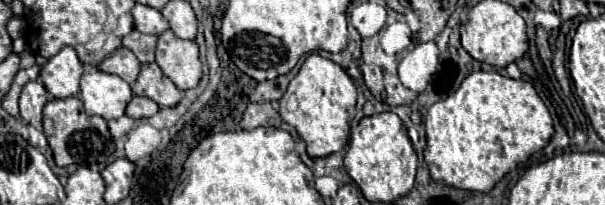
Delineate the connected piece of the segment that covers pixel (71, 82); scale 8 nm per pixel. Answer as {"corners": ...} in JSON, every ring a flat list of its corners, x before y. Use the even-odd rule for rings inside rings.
{"corners":[[65,46,59,54,49,58,47,64,41,68,41,80,47,92,55,98,77,96,81,74,83,74,83,64,79,62,71,46]]}

